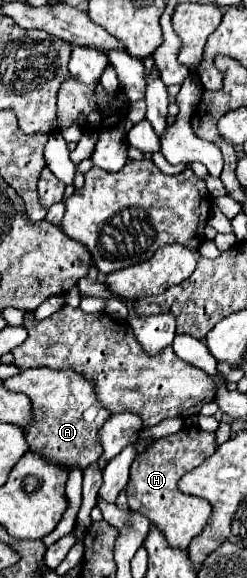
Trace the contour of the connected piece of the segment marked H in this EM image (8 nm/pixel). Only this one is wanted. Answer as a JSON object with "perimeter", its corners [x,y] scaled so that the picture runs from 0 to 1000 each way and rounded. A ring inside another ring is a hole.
{"perimeter":[[[745,739],[704,753],[632,760],[591,784],[559,787],[526,808],[526,832],[510,839],[518,877],[591,891],[672,929],[688,946],[761,950],[769,936],[810,926],[858,891],[858,874],[785,856],[745,856],[721,846],[721,832],[745,818],[802,808],[874,780],[866,749],[834,749],[810,739]]]}

